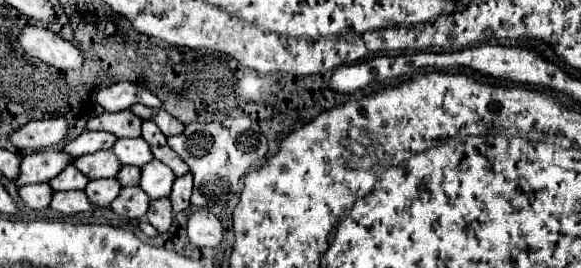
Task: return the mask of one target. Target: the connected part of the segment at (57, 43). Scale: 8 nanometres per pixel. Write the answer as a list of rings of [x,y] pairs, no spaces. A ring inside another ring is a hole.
[[[25,26],[19,36],[19,42],[29,56],[35,56],[41,62],[59,70],[83,66],[83,52],[51,30],[39,26]]]

